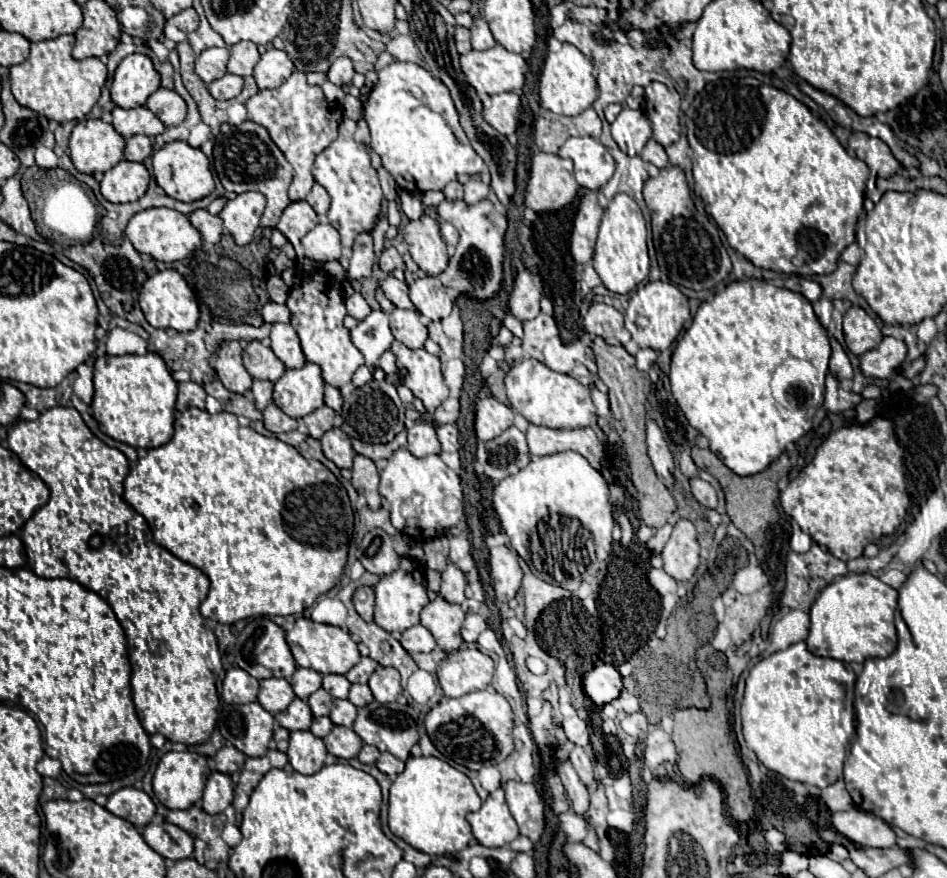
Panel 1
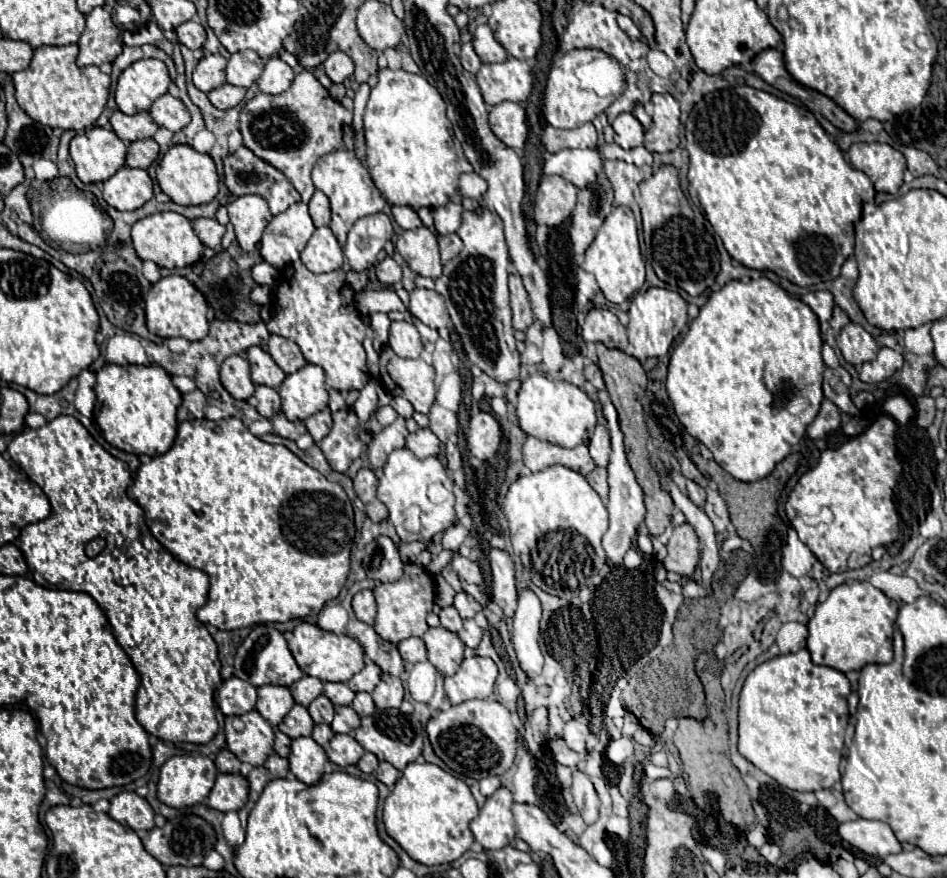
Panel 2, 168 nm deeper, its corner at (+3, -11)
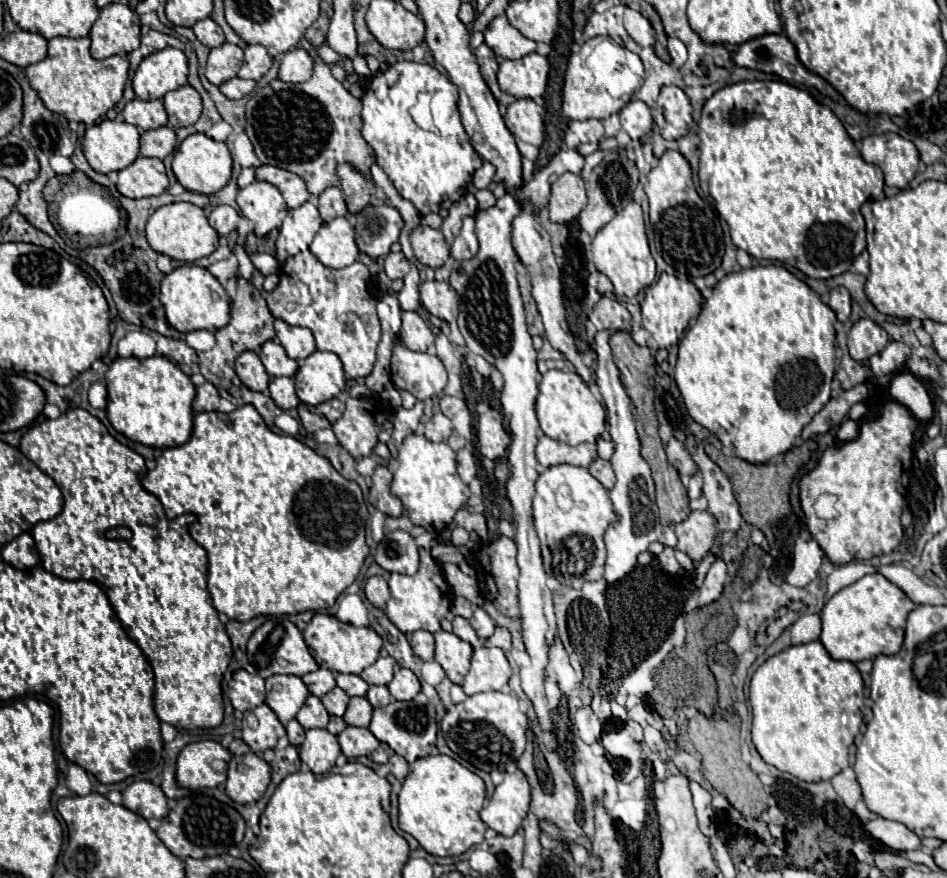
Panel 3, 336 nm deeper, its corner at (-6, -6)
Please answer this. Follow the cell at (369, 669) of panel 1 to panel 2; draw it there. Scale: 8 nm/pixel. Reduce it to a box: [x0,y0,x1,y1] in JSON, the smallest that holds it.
[347,661,381,693]

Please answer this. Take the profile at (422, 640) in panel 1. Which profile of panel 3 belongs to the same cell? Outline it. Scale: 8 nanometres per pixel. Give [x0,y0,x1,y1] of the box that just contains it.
[410,630,434,660]

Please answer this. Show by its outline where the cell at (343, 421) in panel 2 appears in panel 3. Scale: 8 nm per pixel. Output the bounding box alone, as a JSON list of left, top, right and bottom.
[334,398,396,458]

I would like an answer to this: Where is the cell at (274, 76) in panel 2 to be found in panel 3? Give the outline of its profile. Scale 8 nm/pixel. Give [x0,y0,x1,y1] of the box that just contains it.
[278,48,314,84]

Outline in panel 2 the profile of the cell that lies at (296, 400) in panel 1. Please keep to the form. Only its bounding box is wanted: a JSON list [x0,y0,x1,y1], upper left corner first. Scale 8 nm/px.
[277,365,329,421]

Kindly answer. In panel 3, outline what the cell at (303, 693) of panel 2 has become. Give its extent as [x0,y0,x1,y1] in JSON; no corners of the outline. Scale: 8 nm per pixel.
[302,668,336,698]

